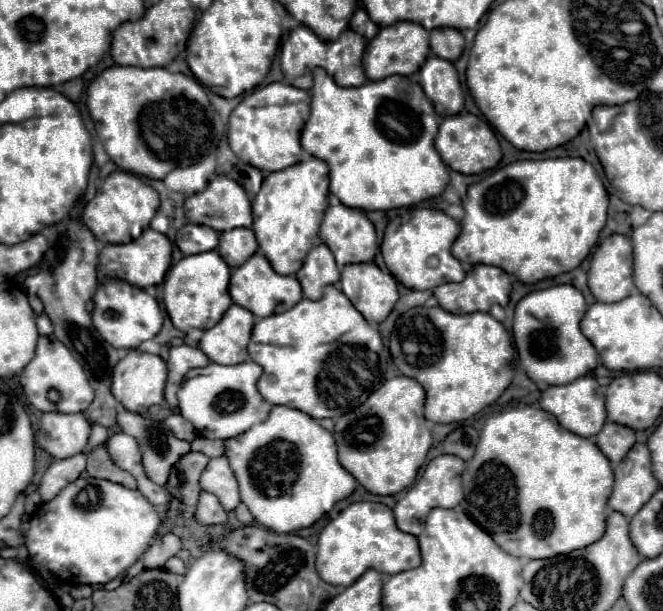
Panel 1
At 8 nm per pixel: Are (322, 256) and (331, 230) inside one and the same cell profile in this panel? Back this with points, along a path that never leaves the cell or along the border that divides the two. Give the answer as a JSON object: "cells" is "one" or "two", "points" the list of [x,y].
{"cells":"two","points":[[319,241],[324,242],[326,245],[328,245],[328,247],[330,247],[332,253],[334,254],[336,263],[338,264],[338,267],[341,268]]}

